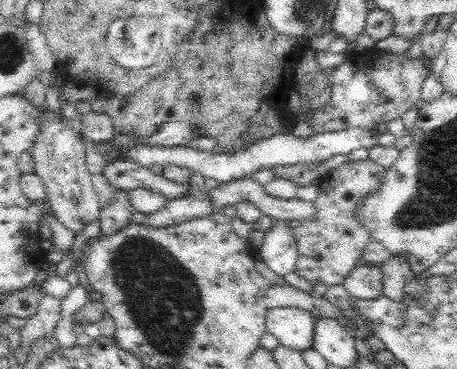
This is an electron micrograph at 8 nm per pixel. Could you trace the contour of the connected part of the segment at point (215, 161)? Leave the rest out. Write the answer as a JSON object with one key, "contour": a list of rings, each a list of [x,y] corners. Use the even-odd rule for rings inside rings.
{"contour":[[[349,127],[341,130],[334,130],[322,133],[312,133],[312,137],[300,138],[293,135],[274,135],[270,139],[264,139],[256,145],[250,145],[245,151],[228,153],[202,151],[188,146],[176,147],[132,147],[126,160],[134,160],[148,168],[152,165],[163,166],[164,164],[176,164],[187,167],[189,170],[198,172],[204,179],[212,177],[218,183],[229,182],[245,177],[246,173],[267,169],[273,165],[292,165],[296,162],[321,163],[336,154],[348,155],[356,149],[370,149],[378,141],[377,130],[362,127]]]}

